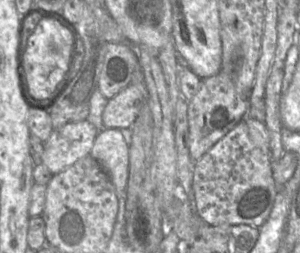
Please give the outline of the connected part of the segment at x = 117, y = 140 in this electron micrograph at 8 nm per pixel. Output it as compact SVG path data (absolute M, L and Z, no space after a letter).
M104 128L98 132L90 152L109 175L117 195L127 191L130 139L130 130Z

